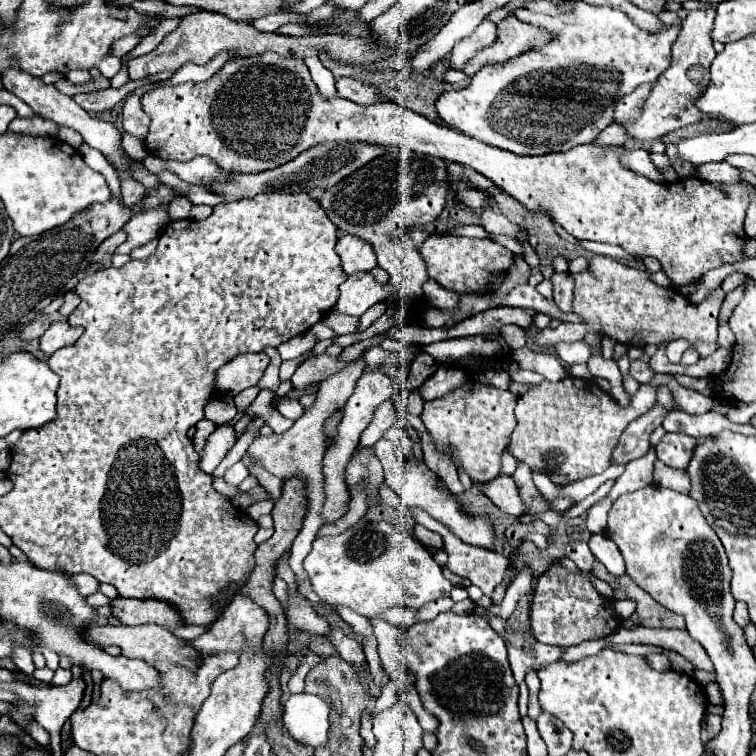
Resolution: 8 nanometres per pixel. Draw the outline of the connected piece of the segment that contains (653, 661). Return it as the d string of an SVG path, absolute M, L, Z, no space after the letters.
M652 653L652 655L646 655L646 659L650 661L650 665L656 669L656 671L670 671L672 669L672 663L670 663L670 659L666 657L666 655L656 655L656 653Z

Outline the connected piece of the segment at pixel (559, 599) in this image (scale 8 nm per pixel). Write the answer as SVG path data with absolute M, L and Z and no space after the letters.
M554 563L538 579L536 593L532 599L532 609L530 609L530 621L532 621L534 639L556 647L572 647L582 641L604 637L608 633L614 633L622 625L620 617L612 607L612 601L602 597L592 587L586 575L568 573L558 563Z

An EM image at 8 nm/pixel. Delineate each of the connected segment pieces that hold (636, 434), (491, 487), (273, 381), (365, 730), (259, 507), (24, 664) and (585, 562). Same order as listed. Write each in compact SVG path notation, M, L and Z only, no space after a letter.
M656 403L656 407L648 413L644 413L642 417L634 419L632 423L628 423L628 427L624 429L618 447L614 449L612 455L612 463L630 463L642 455L646 455L646 451L650 449L650 435L652 431L662 423L662 417L668 411L664 407L660 407L660 403Z
M498 475L490 483L480 485L480 489L492 499L492 503L500 511L514 515L514 517L526 513L526 505L522 503L522 499L518 495L518 487L510 475Z
M268 347L266 349L266 353L272 357L272 363L268 365L268 369L264 371L264 375L262 375L262 379L258 381L258 389L268 389L268 391L272 391L272 393L276 393L278 391L278 387L280 387L280 377L278 377L278 367L280 367L280 363L282 363L282 359L280 359L280 355L278 355L278 351L276 349L272 349L272 347Z
M369 713L362 715L362 723L360 728L360 735L365 741L365 744L372 750L376 745L376 738L372 732L372 717Z
M264 499L264 501L260 501L260 503L250 505L250 507L248 507L248 515L250 515L254 521L258 521L258 517L270 513L272 507L274 507L274 501L272 501L272 499Z
M14 645L14 651L12 653L16 653L16 655L10 655L10 659L14 661L14 665L20 669L20 671L24 671L26 675L32 675L34 673L34 663L32 663L32 653L30 651L26 651L26 647L22 645Z
M570 541L568 547L566 547L566 557L570 557L580 567L582 573L594 569L592 551L590 551L588 543L584 543L584 541L578 541L578 543L576 541Z

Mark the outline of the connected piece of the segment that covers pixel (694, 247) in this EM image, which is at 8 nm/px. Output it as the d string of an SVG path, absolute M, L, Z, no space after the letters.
M264 53L258 59L232 59L208 81L188 81L182 85L166 83L144 93L140 103L144 113L150 117L146 149L150 155L160 159L190 161L198 155L204 155L218 165L246 165L234 169L224 167L224 171L258 173L284 165L306 149L326 141L364 141L382 147L408 147L412 151L444 157L446 161L472 167L502 191L514 195L528 209L550 215L576 239L618 245L628 255L638 259L656 257L662 265L662 273L672 281L674 287L696 283L710 269L746 259L742 249L748 243L744 217L750 205L750 193L754 191L754 185L750 183L708 183L696 177L678 179L676 183L654 183L618 163L618 155L624 153L624 147L612 147L604 151L596 145L576 145L570 151L520 157L510 151L490 147L478 139L466 137L450 127L436 125L394 101L380 101L372 105L358 105L340 97L324 101L318 95L318 89L310 79L310 71L302 59L280 59L272 53Z

